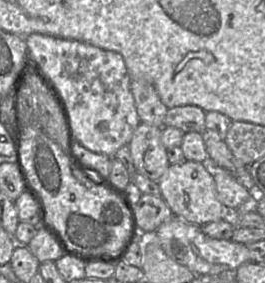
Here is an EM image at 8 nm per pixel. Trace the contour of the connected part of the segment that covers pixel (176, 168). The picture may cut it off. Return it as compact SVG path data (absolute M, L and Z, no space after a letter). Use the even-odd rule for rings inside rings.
M185 161L181 164L172 164L159 179L158 185L162 198L174 216L188 223L202 227L209 222L229 218L230 211L217 198L213 169L207 163Z

